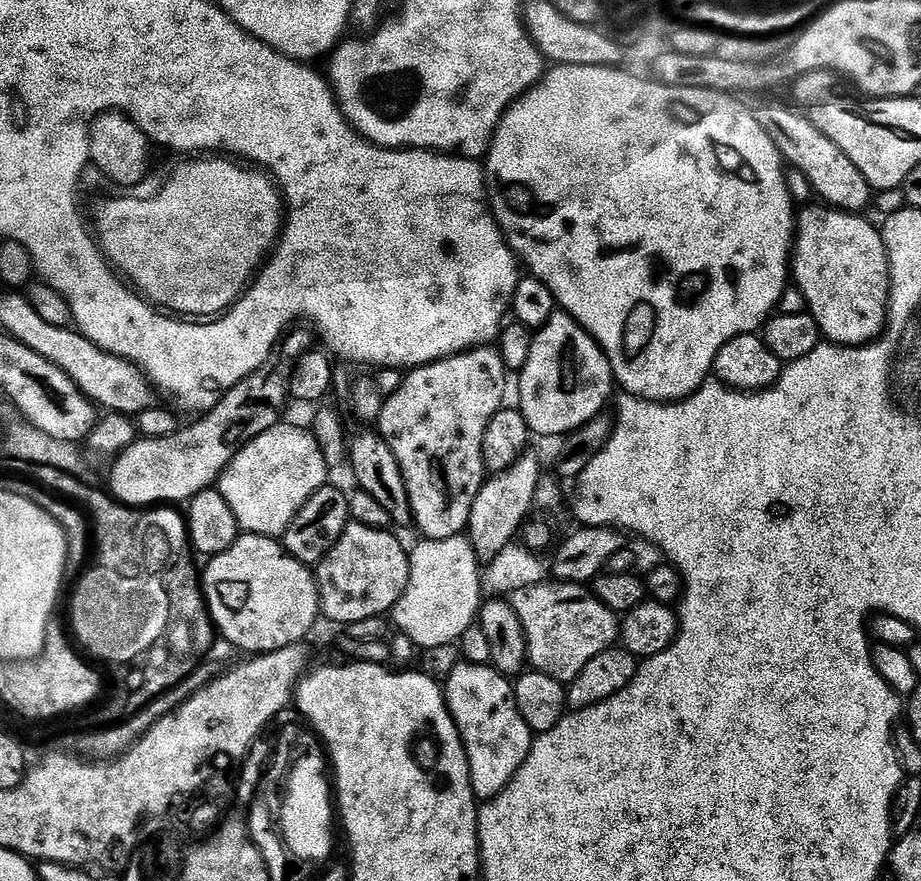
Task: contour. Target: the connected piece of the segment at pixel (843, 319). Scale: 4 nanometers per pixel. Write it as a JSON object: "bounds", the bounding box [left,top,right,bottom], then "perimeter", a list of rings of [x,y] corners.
{"bounds":[790,206,892,346],"perimeter":[[[828,206],[808,208],[798,216],[798,237],[794,242],[794,259],[790,272],[795,287],[802,290],[808,312],[818,322],[825,341],[841,346],[863,346],[880,339],[886,331],[888,309],[892,298],[892,271],[888,269],[888,251],[879,227],[865,217],[833,210]]]}

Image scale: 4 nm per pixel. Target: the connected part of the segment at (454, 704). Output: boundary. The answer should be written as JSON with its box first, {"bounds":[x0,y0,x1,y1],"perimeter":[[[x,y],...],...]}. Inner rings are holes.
{"bounds":[442,662,534,801],"perimeter":[[[461,662],[454,666],[442,691],[448,704],[448,713],[460,731],[468,755],[472,789],[477,801],[493,800],[518,774],[532,749],[534,733],[518,710],[513,681],[503,672],[486,664]]]}

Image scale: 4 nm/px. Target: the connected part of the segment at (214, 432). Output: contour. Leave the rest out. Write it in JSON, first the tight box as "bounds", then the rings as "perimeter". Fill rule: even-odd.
{"bounds":[111,366,290,506],"perimeter":[[[261,366],[253,376],[246,376],[242,382],[227,389],[218,403],[201,415],[204,417],[197,424],[192,424],[189,428],[181,427],[178,432],[166,437],[137,439],[135,444],[130,445],[127,450],[111,461],[111,495],[125,506],[160,506],[165,502],[176,502],[172,500],[188,502],[198,493],[211,489],[219,481],[220,475],[232,461],[233,456],[243,450],[249,440],[258,438],[258,434],[266,434],[266,430],[281,423],[285,404],[290,399],[289,384],[290,376],[287,371]]]}

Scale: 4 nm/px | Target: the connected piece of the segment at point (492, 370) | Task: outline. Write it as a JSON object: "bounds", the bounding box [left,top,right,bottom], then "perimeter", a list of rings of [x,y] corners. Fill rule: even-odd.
{"bounds":[378,346,510,540],"perimeter":[[[485,346],[473,348],[471,352],[458,352],[455,356],[447,356],[445,360],[435,360],[432,364],[423,364],[421,368],[411,369],[401,379],[398,390],[383,401],[381,406],[381,416],[378,421],[378,433],[389,444],[390,450],[397,459],[401,468],[402,478],[405,480],[406,490],[409,492],[409,502],[412,507],[412,518],[415,527],[420,527],[420,536],[429,540],[441,540],[442,538],[454,538],[461,535],[467,529],[468,519],[474,506],[474,498],[478,498],[480,488],[486,479],[486,469],[484,466],[484,435],[486,426],[494,418],[494,414],[505,407],[504,387],[508,384],[510,373],[504,367],[504,360],[500,357],[499,351],[495,347]]]}

